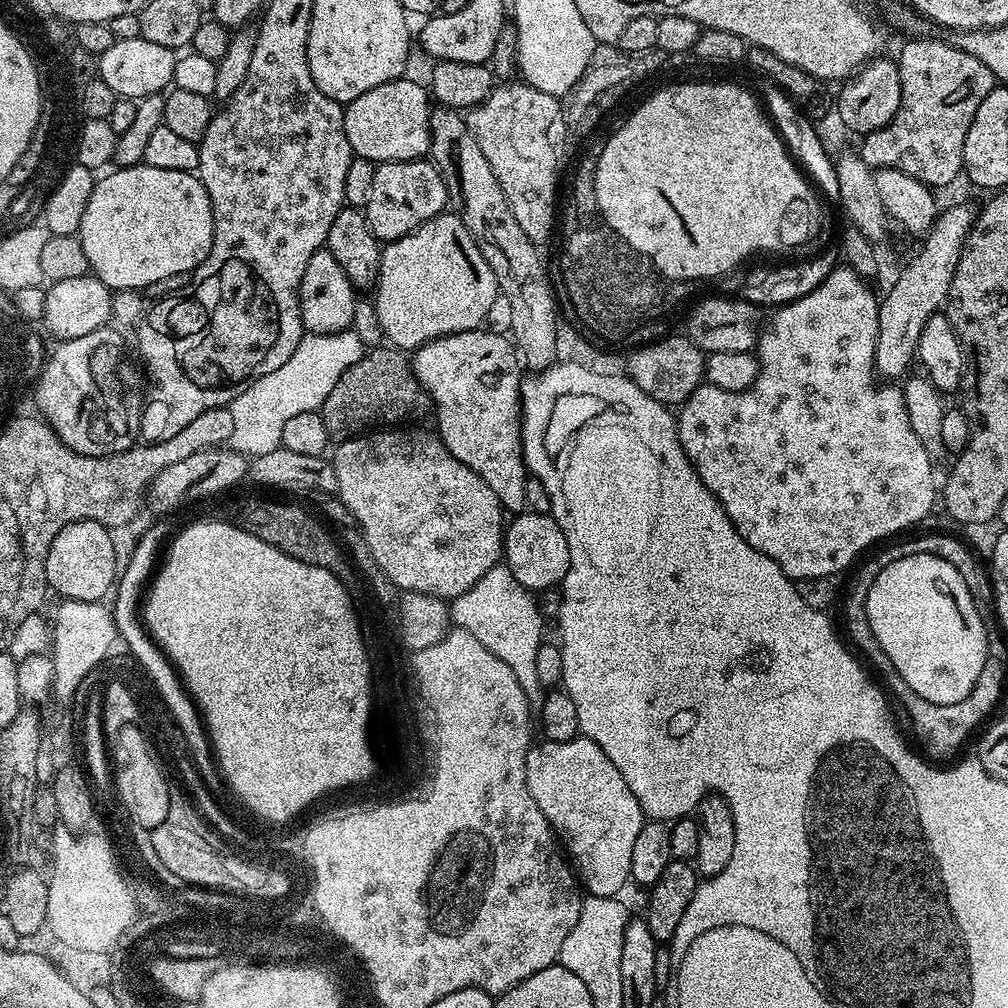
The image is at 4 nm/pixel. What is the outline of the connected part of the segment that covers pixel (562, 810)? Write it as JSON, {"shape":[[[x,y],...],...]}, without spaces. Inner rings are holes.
{"shape":[[[582,735],[566,742],[541,739],[533,743],[526,754],[526,786],[530,789],[530,798],[538,802],[538,810],[542,810],[563,851],[570,857],[583,891],[590,896],[619,897],[624,883],[629,883],[630,853],[646,817],[638,806],[638,798],[634,798],[630,786],[626,786],[626,778],[618,774],[618,769],[610,758],[606,758],[602,746]]]}

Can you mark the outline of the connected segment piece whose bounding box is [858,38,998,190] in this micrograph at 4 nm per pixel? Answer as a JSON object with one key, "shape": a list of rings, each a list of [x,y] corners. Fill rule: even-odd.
{"shape":[[[908,38],[901,46],[896,60],[902,98],[892,123],[863,133],[864,141],[858,145],[858,151],[873,170],[900,170],[930,189],[939,190],[964,172],[964,147],[970,122],[974,122],[978,106],[982,106],[986,94],[997,87],[998,81],[974,54],[958,50],[947,39],[912,39],[916,38]]]}

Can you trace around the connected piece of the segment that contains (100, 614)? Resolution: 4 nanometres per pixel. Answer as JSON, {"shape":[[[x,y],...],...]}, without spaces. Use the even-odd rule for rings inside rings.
{"shape":[[[81,600],[59,601],[56,608],[56,621],[51,621],[52,646],[50,661],[53,664],[53,682],[51,699],[57,700],[57,708],[68,710],[74,694],[86,678],[86,674],[96,672],[99,664],[112,652],[110,642],[117,640],[116,627],[112,617],[112,608],[107,603],[95,600],[82,602]]]}

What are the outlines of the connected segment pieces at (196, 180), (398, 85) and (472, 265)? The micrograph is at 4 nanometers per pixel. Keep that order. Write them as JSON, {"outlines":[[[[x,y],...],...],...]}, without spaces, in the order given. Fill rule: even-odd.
{"outlines":[[[[143,162],[134,165],[133,168],[117,167],[115,171],[109,171],[107,174],[104,174],[109,174],[109,176],[101,175],[97,179],[94,190],[90,194],[90,202],[86,202],[86,214],[82,214],[78,235],[82,242],[82,250],[86,250],[86,258],[88,259],[91,275],[99,278],[110,290],[145,290],[144,288],[150,287],[151,284],[160,284],[163,280],[170,279],[171,276],[180,276],[183,272],[185,274],[195,272],[196,267],[208,257],[212,249],[212,203],[206,194],[204,184],[200,180],[199,175],[183,172],[182,170],[158,170],[154,166]]],[[[401,78],[391,80],[374,90],[366,90],[362,98],[346,105],[342,112],[346,138],[353,153],[377,165],[388,164],[392,160],[419,160],[430,152],[428,135],[428,113],[430,92],[416,80]]],[[[452,210],[440,212],[402,238],[389,240],[383,245],[375,292],[376,320],[388,335],[387,343],[397,350],[415,350],[443,336],[479,329],[492,303],[498,300],[496,279],[486,258],[482,258],[474,238],[470,238],[470,230],[462,226],[460,217]]]]}

